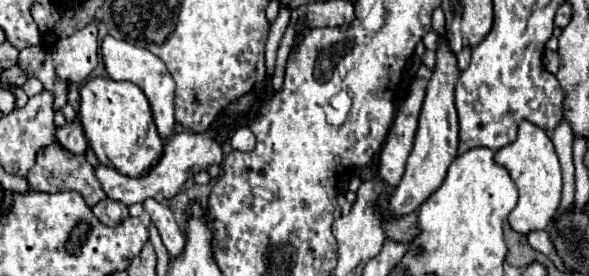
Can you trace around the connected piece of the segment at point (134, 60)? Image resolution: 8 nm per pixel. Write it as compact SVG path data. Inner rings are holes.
M106 36L104 42L102 42L102 58L104 58L104 64L106 64L106 70L108 70L110 78L128 80L128 82L134 82L136 86L142 88L142 92L146 94L146 98L152 106L152 116L154 116L154 124L158 128L158 134L162 138L172 136L176 124L174 116L174 78L170 76L164 62L158 56L154 56L152 52L148 52L144 48L136 48L128 42L116 40L112 36Z

